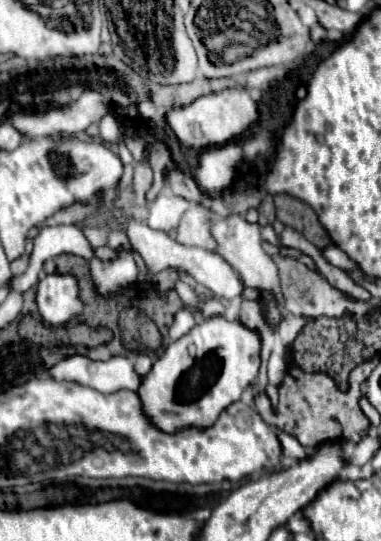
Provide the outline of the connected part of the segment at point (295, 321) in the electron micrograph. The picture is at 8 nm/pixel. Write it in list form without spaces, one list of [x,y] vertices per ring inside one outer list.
[[[283,314],[279,322],[279,338],[283,346],[289,346],[293,338],[301,332],[301,328],[307,324],[305,316],[293,316],[293,314]]]

